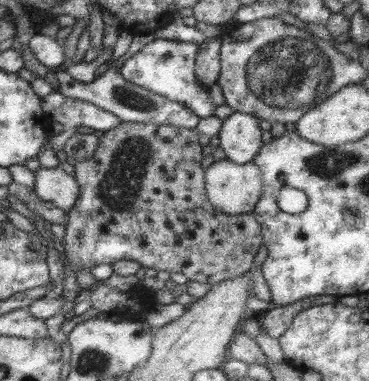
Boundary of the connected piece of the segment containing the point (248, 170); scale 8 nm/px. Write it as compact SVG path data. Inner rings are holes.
M224 158L212 163L205 168L205 188L208 200L212 202L212 206L222 210L222 214L250 214L263 193L262 173L260 168L254 162L248 164L236 164L230 162L228 158Z

